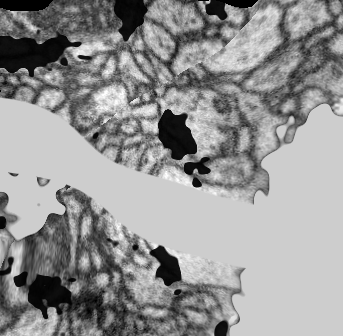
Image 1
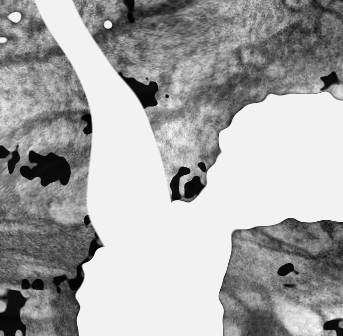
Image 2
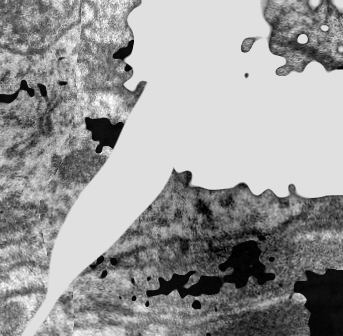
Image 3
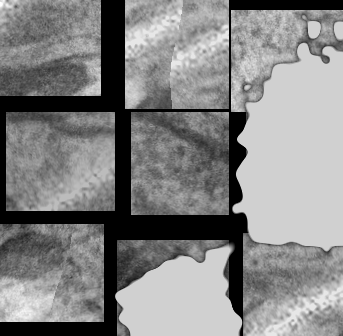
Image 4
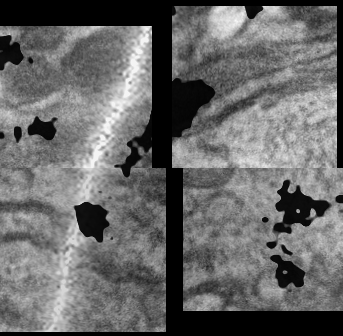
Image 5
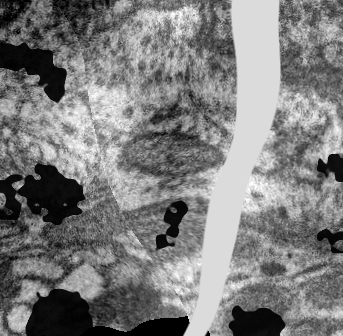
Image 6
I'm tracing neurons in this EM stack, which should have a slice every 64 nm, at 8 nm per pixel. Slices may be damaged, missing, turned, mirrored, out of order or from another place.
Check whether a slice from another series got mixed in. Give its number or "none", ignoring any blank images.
1

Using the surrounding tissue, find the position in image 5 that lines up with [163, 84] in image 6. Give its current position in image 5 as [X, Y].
[209, 222]

